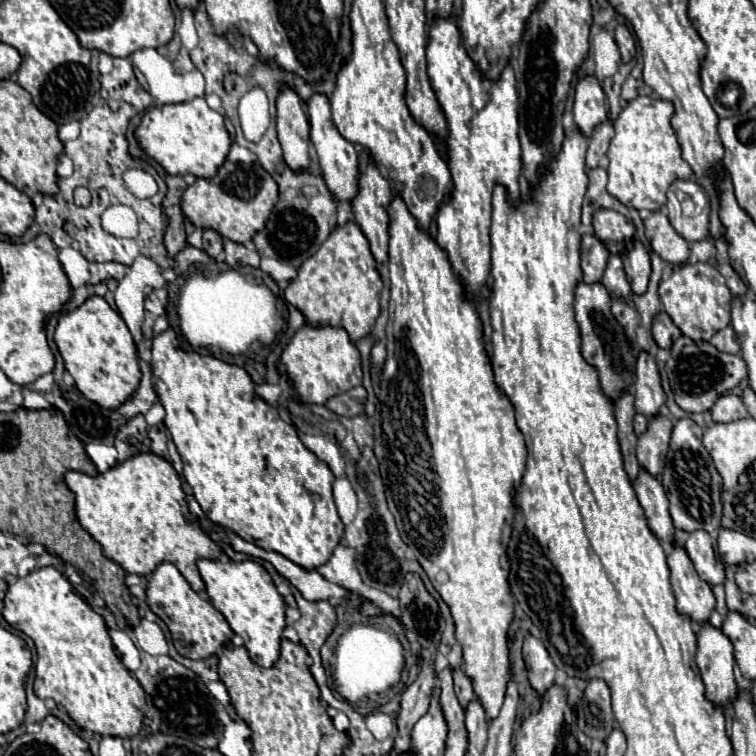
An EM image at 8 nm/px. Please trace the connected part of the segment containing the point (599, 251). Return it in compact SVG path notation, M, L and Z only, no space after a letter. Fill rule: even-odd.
M594 234L582 236L582 272L586 284L602 280L608 256L610 256L608 248Z

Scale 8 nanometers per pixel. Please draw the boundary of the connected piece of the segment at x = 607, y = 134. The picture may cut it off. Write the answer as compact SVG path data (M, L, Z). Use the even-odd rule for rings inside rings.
M608 122L600 124L594 132L594 136L588 140L588 152L586 152L586 168L596 168L600 158L608 152L608 144L610 144L610 138L612 138L614 130Z

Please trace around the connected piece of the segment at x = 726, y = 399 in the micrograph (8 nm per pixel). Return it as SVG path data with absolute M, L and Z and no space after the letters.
M726 394L726 396L720 396L714 404L714 408L710 410L712 412L712 420L714 422L734 422L734 420L740 420L740 418L746 418L748 416L748 410L744 408L742 400L734 394Z

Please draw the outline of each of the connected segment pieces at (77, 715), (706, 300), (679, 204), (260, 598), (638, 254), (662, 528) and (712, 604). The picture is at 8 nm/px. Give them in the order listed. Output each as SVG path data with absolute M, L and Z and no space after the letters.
M38 568L26 574L24 578L18 578L14 584L8 586L6 596L4 596L4 608L2 608L4 620L30 636L36 646L36 680L34 680L34 694L40 696L42 700L52 698L56 704L64 706L70 718L80 726L90 732L96 732L100 736L134 736L142 728L142 718L144 718L144 704L146 704L146 694L142 686L138 684L136 678L122 666L120 658L114 652L114 644L108 636L108 628L98 616L88 602L72 588L68 578L58 572L56 568Z
M694 262L676 268L668 280L660 282L658 294L666 314L682 330L682 334L692 338L694 342L708 342L718 330L730 324L732 294L722 274L710 262Z
M692 180L672 182L666 192L666 196L668 196L666 208L668 208L668 218L670 218L670 224L674 226L674 230L682 238L686 238L690 242L698 242L708 236L710 206L706 206L706 210L686 210L684 202L686 202L688 192L702 192L702 186Z
M198 560L206 592L212 606L226 618L228 626L244 640L244 648L250 658L262 666L270 668L280 656L280 640L284 622L284 598L276 592L276 586L270 574L254 560L244 562L218 562L218 560Z
M634 240L634 244L622 254L624 258L624 270L628 276L628 282L632 286L634 294L644 294L650 280L650 254L642 246L640 240Z
M640 470L638 478L634 482L634 490L638 494L640 506L644 508L644 516L648 520L648 526L654 532L654 536L660 542L666 542L668 546L672 546L676 542L676 538L674 538L676 530L672 526L672 518L668 512L668 498L666 498L666 492L664 492L660 480L656 480L648 472Z
M674 544L668 556L668 566L678 614L688 616L696 624L706 624L716 608L716 598L710 590L710 584L700 580L684 548L678 544Z

